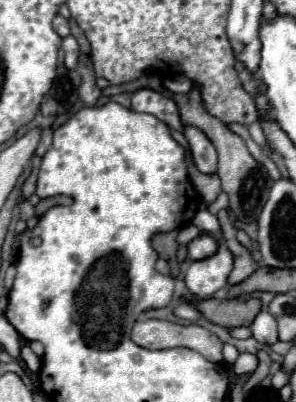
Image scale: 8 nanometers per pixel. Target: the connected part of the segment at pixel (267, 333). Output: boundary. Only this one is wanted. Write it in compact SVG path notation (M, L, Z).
M260 311L256 319L250 325L252 337L262 343L262 345L272 345L278 341L278 331L276 331L276 319L268 311Z

